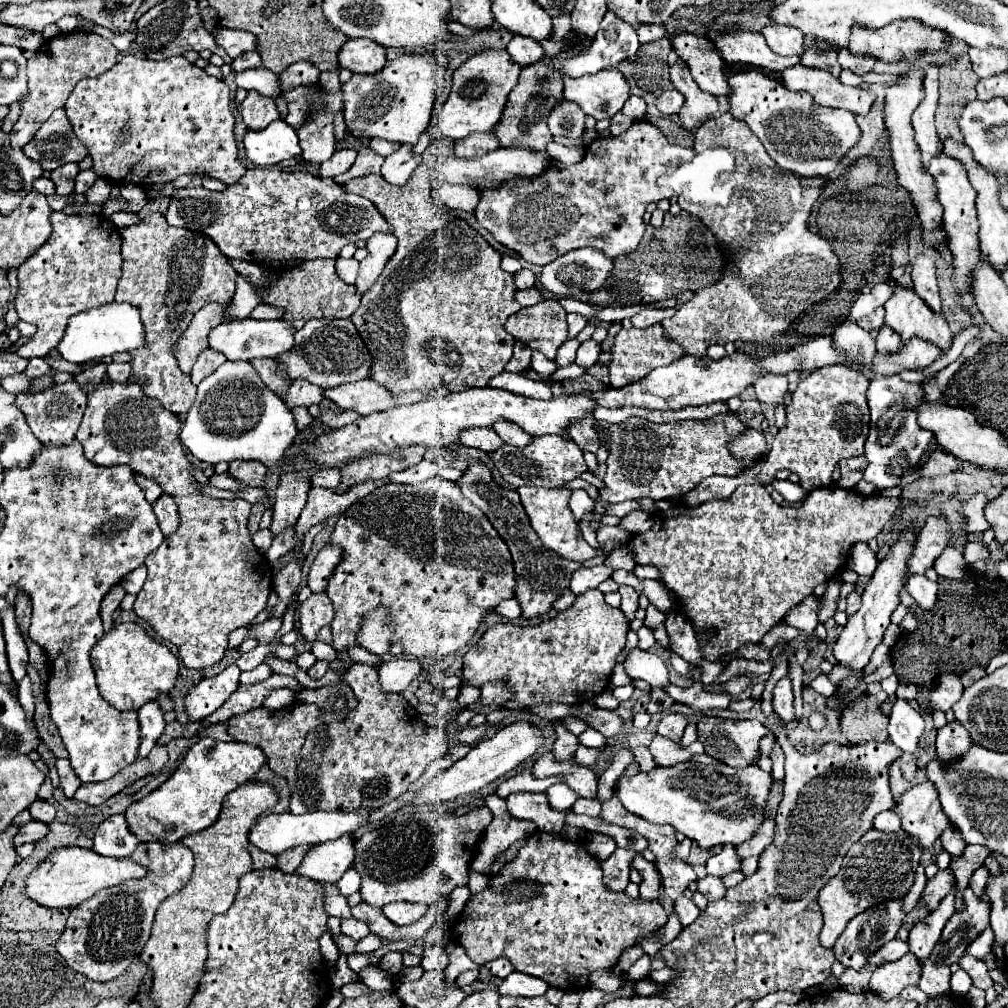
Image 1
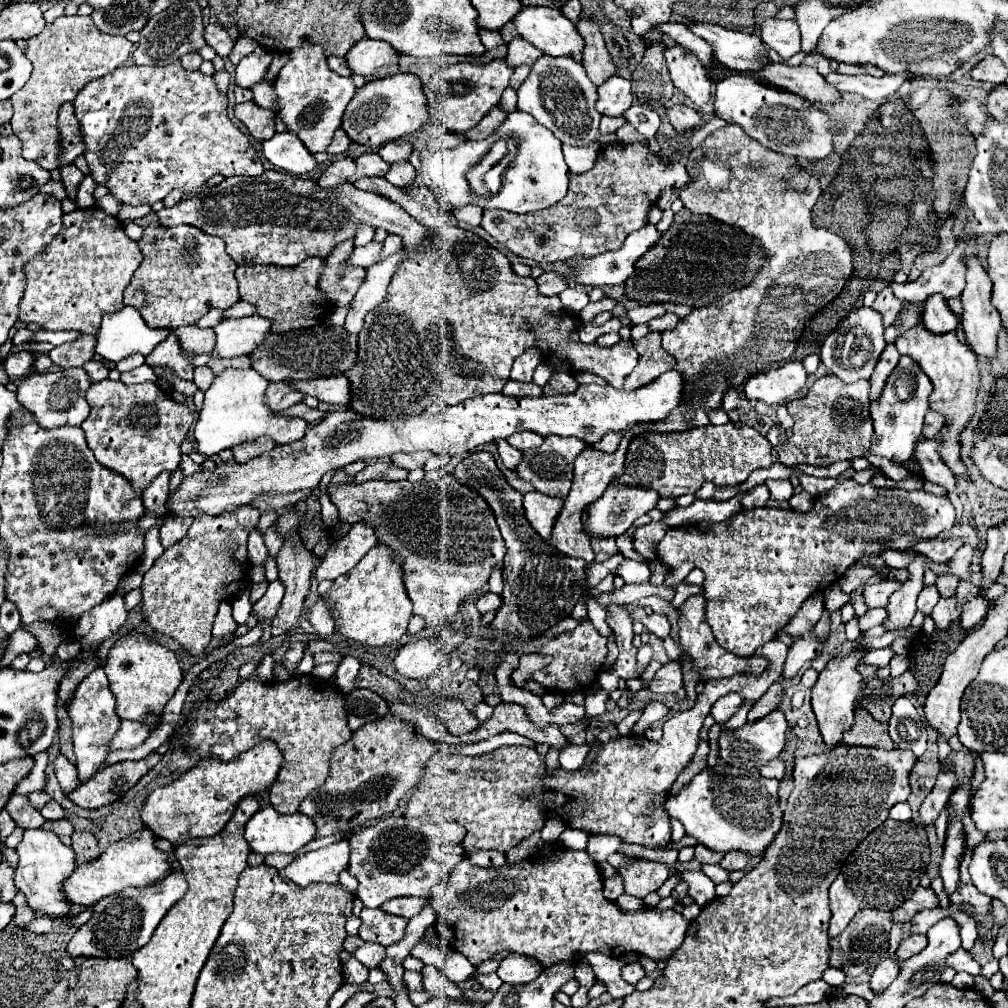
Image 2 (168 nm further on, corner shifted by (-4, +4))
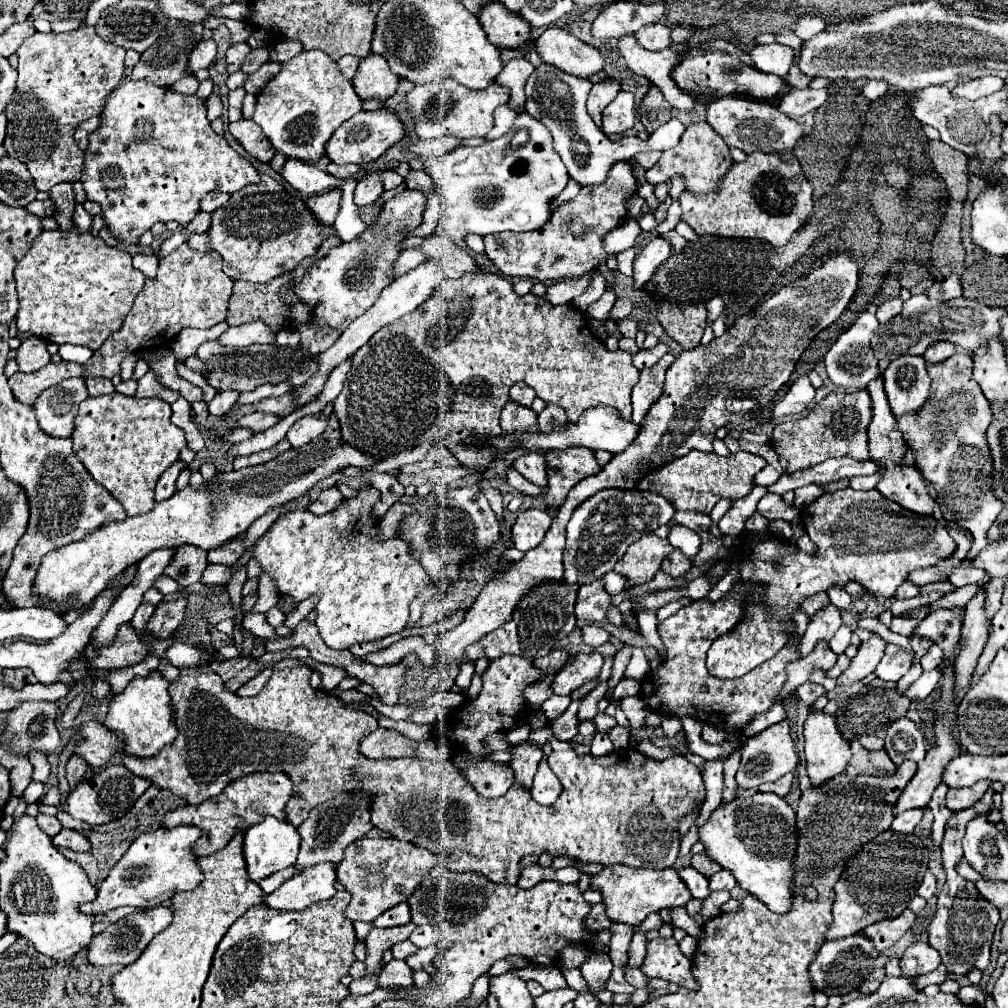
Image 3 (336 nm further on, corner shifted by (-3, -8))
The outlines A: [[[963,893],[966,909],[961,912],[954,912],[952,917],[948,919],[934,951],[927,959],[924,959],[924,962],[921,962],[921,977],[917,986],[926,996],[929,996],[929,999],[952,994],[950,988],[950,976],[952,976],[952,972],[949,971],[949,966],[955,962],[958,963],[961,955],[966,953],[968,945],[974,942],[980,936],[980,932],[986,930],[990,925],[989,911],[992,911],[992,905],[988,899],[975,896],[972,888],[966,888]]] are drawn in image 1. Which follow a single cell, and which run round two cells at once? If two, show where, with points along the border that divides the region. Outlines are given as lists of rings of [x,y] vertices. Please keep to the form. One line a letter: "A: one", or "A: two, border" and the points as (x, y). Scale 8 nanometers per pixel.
A: one

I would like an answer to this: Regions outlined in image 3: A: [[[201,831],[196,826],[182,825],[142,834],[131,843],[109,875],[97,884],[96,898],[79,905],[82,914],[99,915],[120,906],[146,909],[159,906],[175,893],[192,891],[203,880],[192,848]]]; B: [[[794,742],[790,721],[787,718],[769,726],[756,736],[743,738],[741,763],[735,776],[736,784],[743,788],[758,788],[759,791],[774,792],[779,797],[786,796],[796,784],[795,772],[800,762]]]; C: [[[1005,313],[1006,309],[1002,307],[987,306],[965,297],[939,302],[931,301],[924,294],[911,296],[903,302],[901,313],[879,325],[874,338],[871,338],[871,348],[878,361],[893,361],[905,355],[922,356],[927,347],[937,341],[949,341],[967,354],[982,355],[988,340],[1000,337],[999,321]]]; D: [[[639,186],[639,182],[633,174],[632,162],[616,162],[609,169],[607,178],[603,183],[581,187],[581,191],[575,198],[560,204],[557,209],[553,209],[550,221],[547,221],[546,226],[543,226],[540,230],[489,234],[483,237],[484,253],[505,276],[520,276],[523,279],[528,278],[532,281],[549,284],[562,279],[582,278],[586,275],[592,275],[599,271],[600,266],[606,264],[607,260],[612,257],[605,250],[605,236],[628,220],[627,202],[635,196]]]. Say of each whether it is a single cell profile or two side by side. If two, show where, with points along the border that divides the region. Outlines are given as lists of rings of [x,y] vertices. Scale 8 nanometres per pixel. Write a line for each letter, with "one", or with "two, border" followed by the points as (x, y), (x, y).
A: one
B: two, border (794, 773), (785, 773), (773, 781), (764, 782), (757, 787)
C: one
D: one

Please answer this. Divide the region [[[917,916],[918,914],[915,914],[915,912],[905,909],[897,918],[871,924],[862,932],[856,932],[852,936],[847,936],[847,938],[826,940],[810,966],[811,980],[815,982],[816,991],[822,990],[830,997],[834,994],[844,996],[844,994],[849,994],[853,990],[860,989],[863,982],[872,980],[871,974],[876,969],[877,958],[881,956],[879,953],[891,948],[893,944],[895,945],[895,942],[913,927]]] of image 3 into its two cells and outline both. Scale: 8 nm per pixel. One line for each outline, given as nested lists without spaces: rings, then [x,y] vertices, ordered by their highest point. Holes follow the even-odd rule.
[[[909,909],[903,910],[903,913],[897,918],[891,918],[885,921],[877,922],[867,926],[862,931],[868,938],[875,943],[875,948],[882,953],[884,950],[891,948],[903,934],[905,934],[917,920],[918,914]]]
[[[863,931],[856,932],[847,938],[840,938],[840,940],[826,940],[810,966],[811,980],[815,982],[816,991],[822,990],[830,997],[834,994],[844,996],[853,990],[860,989],[863,982],[872,980],[871,974],[876,969],[877,958],[881,956],[879,953],[874,941]]]

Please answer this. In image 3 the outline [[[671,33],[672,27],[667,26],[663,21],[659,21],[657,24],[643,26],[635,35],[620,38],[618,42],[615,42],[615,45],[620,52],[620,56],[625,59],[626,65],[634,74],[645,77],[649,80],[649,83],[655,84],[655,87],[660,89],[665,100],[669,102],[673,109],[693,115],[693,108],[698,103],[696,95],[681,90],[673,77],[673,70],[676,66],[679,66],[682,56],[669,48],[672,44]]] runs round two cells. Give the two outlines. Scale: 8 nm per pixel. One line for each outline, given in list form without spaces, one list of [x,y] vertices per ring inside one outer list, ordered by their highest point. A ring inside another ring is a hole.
[[[659,21],[654,24],[645,25],[634,35],[635,41],[639,46],[646,50],[664,50],[672,44],[672,27],[665,22]]]
[[[634,35],[620,38],[615,45],[634,74],[655,84],[673,109],[693,115],[693,108],[698,103],[696,95],[681,90],[673,77],[673,70],[681,62],[681,55],[669,47],[657,51],[646,50],[637,44]]]

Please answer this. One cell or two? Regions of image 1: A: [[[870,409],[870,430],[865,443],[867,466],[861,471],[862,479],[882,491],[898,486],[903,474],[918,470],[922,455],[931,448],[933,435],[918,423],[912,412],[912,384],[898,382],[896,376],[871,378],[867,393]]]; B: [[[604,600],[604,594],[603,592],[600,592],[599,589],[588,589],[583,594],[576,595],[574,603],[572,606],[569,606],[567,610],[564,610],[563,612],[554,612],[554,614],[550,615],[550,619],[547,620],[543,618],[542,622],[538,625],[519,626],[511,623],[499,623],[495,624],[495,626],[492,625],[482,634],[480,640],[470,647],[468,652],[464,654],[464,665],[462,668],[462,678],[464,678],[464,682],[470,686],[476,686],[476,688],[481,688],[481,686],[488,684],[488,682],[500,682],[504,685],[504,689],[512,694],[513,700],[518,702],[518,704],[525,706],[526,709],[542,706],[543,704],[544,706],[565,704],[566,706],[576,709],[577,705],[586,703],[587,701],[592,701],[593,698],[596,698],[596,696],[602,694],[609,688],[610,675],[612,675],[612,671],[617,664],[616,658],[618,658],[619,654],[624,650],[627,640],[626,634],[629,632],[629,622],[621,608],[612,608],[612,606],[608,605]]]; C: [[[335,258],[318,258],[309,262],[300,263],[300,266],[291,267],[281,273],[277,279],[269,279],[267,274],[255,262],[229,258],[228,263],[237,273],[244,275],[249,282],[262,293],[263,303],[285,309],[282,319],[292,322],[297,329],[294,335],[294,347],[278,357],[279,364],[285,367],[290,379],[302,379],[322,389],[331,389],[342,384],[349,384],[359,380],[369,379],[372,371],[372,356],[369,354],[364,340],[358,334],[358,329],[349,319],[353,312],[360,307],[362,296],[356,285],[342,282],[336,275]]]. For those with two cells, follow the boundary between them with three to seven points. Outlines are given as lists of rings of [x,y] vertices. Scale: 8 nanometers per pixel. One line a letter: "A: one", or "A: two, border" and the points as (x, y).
A: one
B: one
C: two, border (348, 319), (344, 317), (316, 317), (308, 320), (297, 330)

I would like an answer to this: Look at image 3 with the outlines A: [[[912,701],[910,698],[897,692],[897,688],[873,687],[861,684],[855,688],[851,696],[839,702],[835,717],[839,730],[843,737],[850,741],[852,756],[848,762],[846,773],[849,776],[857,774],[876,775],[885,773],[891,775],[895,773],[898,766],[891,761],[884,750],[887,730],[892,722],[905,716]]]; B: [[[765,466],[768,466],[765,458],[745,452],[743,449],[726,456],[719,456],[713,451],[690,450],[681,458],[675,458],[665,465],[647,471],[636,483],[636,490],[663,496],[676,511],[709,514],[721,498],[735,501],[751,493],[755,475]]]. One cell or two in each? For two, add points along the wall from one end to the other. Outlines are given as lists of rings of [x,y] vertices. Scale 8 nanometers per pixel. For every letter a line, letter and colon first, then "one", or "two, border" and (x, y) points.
A: two, border (849, 740), (855, 737), (868, 749), (883, 748)
B: one

